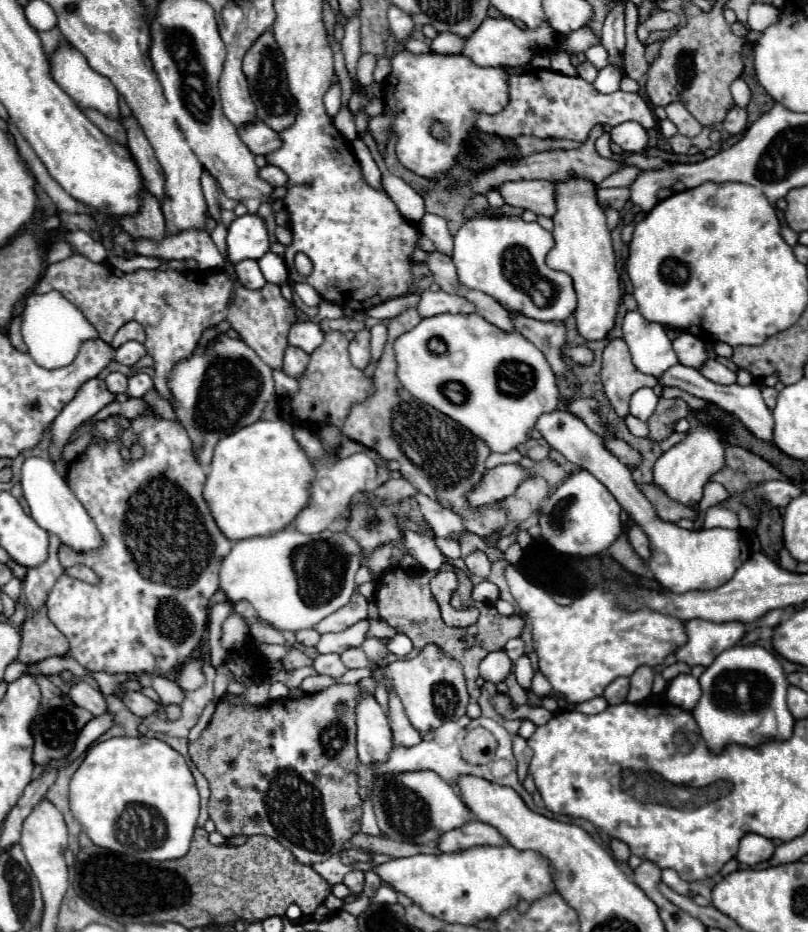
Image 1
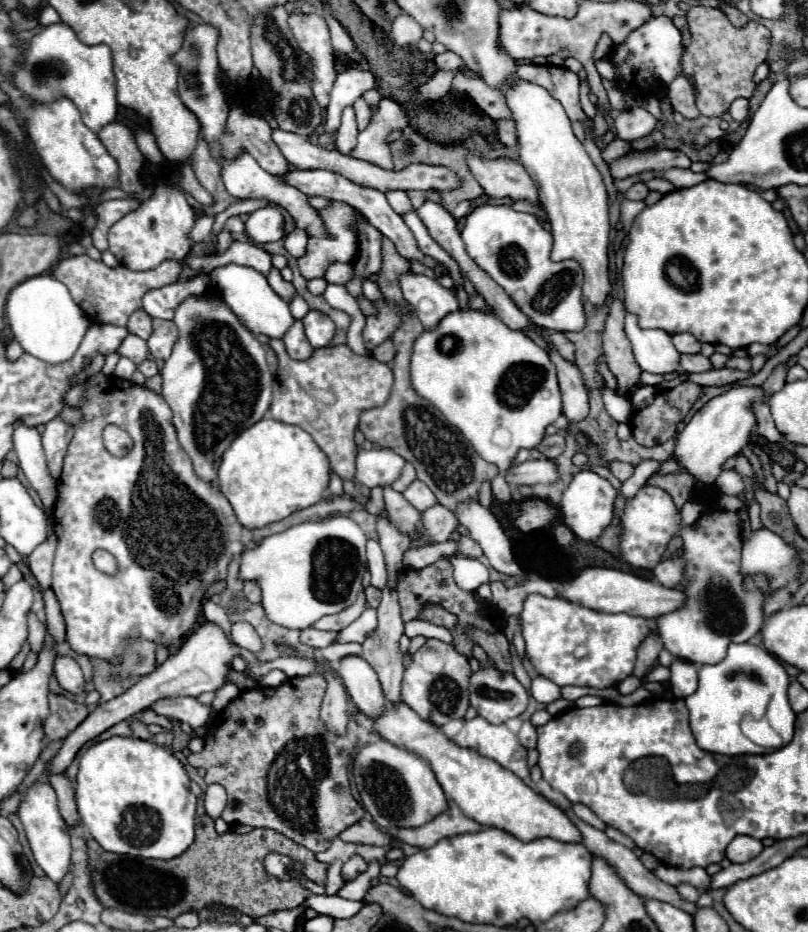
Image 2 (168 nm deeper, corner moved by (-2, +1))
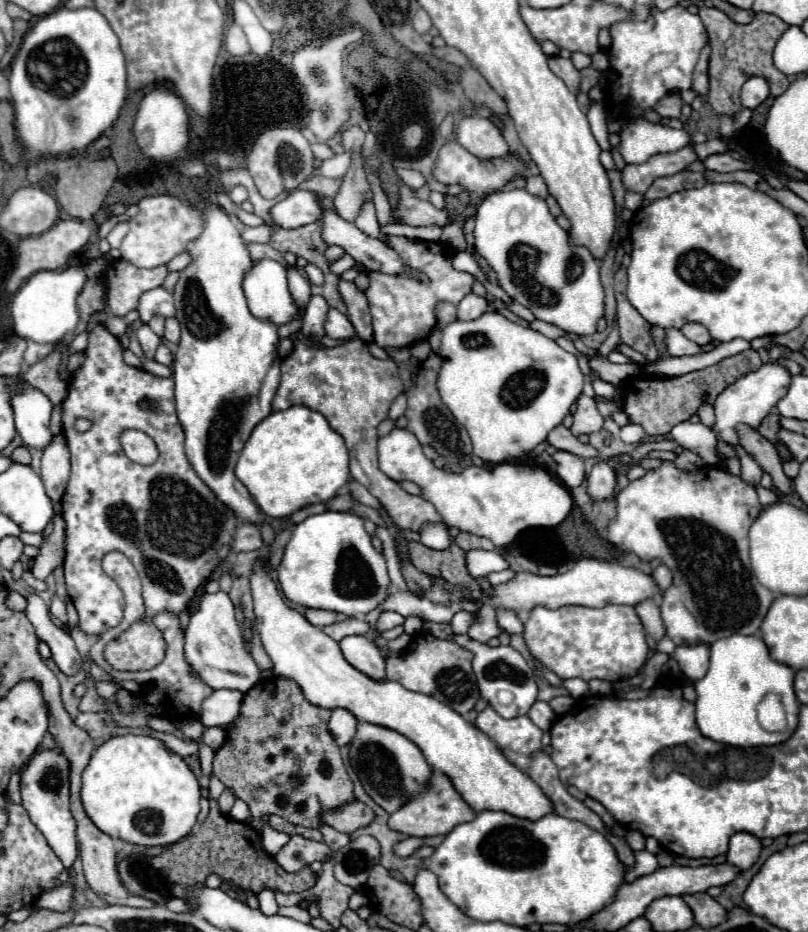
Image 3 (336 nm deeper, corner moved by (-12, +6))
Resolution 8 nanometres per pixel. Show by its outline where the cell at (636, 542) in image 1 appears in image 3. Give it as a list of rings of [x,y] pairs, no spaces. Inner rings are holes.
[[[665,461],[659,469],[647,471],[645,477],[631,481],[623,491],[619,491],[615,503],[617,517],[607,527],[609,543],[635,553],[643,561],[661,559],[673,571],[673,583],[663,593],[661,617],[667,637],[675,645],[711,645],[735,633],[759,633],[759,627],[775,601],[775,593],[767,591],[767,587],[755,579],[749,563],[747,531],[753,523],[753,513],[761,513],[757,493],[751,485],[721,467],[703,467],[699,471],[685,473],[675,469],[671,461]]]

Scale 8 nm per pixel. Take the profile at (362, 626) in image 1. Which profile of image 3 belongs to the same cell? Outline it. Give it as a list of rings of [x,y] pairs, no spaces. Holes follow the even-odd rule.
[[[383,611],[375,623],[375,629],[377,631],[385,631],[385,629],[393,629],[397,625],[403,625],[403,617],[399,613],[393,613],[393,611]]]

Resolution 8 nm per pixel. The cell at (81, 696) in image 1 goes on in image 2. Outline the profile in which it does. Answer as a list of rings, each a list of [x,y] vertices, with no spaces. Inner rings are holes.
[[[55,656],[53,660],[53,674],[59,682],[59,686],[67,692],[73,692],[73,694],[79,694],[83,692],[83,684],[85,684],[85,678],[83,678],[83,672],[81,668],[77,666],[77,662],[69,656]]]

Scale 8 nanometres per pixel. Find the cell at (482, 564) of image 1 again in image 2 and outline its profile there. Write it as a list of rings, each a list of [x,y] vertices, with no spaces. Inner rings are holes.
[[[461,536],[457,544],[459,544],[457,552],[463,554],[463,556],[469,556],[469,558],[481,558],[481,556],[483,556],[481,546],[479,546],[475,540],[471,540],[469,536]]]

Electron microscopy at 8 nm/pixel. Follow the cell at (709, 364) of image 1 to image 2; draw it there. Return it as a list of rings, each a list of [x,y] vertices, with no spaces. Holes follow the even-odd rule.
[[[681,354],[679,366],[683,372],[705,372],[711,370],[711,362],[709,358],[705,358],[703,354]]]

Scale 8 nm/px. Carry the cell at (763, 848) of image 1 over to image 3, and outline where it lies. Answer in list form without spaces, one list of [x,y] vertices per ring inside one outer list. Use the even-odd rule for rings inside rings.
[[[735,833],[729,841],[727,863],[739,867],[741,871],[749,869],[761,853],[761,841],[751,833]]]

